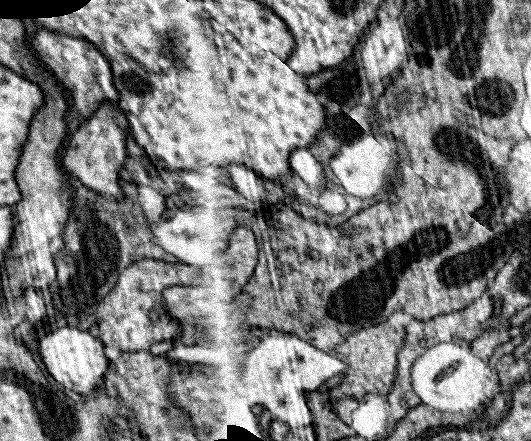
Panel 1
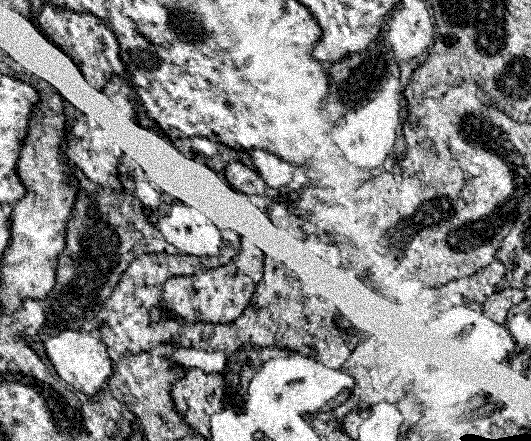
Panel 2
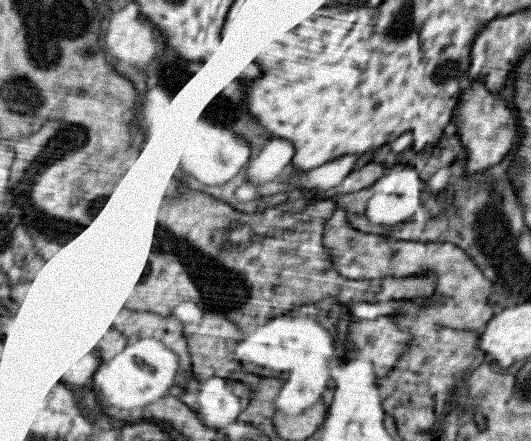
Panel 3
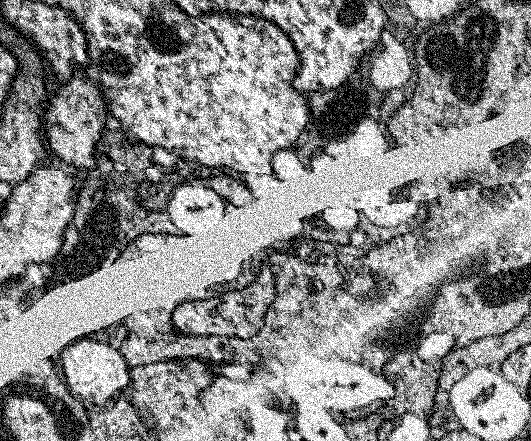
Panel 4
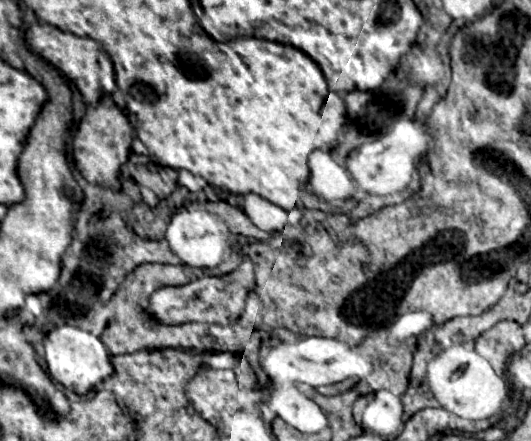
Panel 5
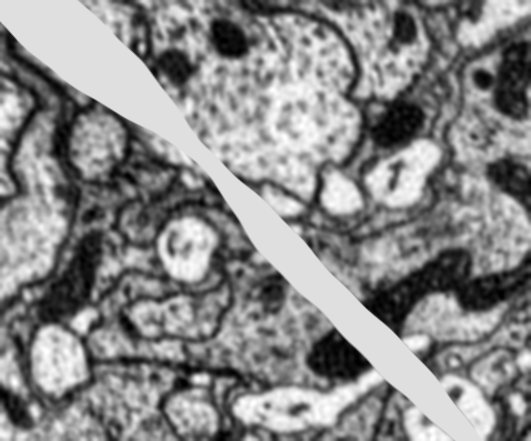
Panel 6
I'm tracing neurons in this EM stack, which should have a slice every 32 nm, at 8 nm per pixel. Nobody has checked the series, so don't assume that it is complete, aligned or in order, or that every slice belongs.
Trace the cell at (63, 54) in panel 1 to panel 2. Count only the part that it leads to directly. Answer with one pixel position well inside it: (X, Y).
(92, 45)

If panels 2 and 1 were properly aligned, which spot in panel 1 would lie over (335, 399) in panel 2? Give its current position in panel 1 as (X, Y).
(331, 382)

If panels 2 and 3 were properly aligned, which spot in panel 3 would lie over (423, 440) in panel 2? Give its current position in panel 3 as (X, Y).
(183, 424)

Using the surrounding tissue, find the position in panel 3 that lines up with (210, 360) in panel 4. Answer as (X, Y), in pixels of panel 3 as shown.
(392, 302)

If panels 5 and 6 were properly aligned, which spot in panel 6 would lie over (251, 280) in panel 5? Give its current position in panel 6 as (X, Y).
(228, 300)

